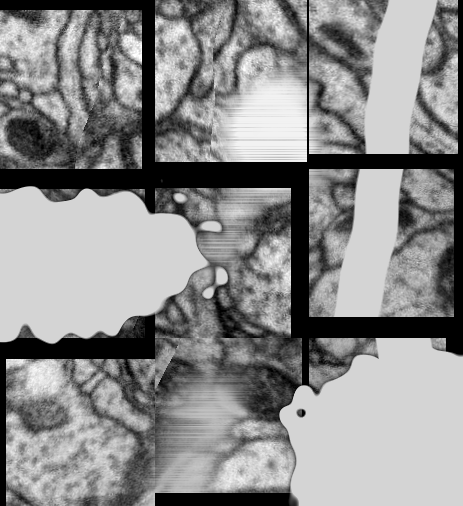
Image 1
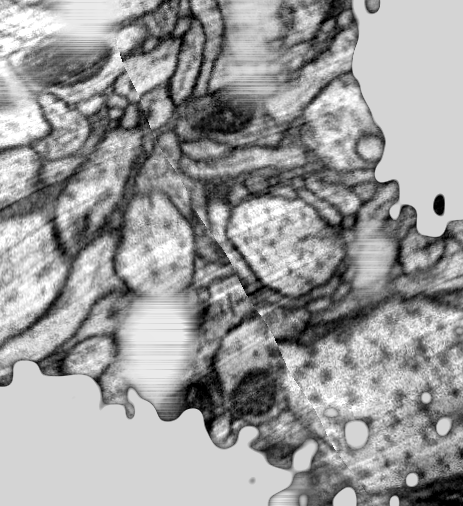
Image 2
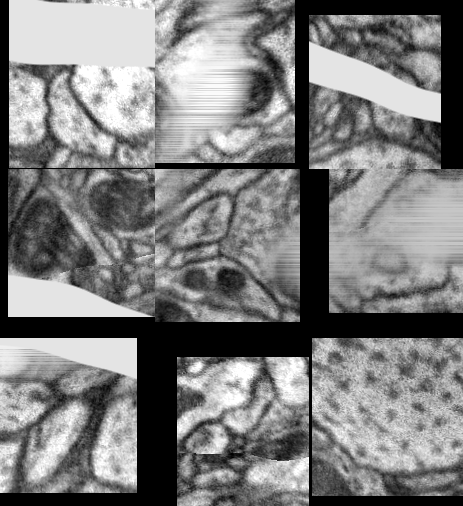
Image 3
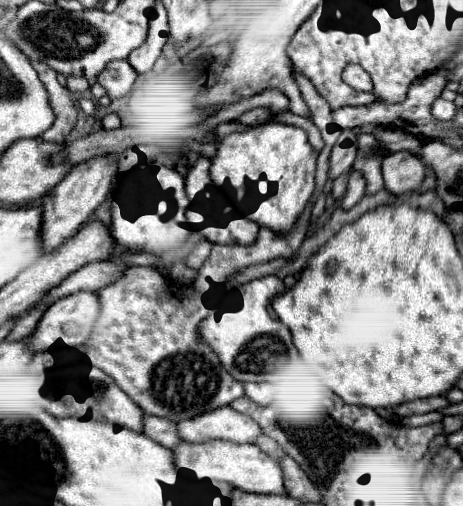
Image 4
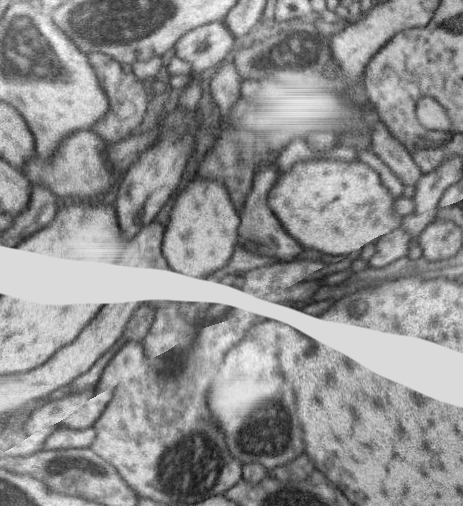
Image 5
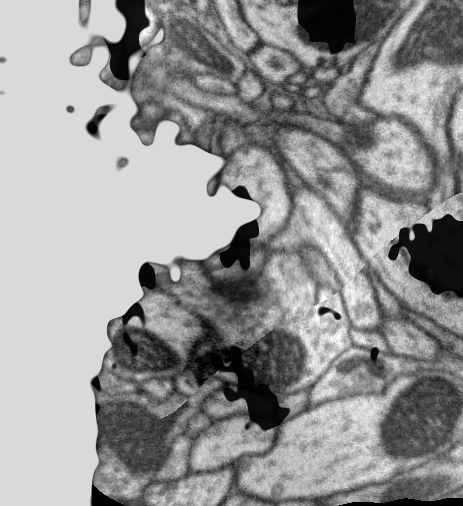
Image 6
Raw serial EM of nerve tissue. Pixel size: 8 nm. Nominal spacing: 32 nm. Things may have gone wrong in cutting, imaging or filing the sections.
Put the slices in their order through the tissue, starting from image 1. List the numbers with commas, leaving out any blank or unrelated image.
1, 2, 5, 6, 4, 3

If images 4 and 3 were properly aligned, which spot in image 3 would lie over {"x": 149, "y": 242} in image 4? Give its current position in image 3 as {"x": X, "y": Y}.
{"x": 121, "y": 487}

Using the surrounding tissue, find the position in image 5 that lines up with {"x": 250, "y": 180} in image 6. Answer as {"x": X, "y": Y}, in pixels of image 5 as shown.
{"x": 199, "y": 218}

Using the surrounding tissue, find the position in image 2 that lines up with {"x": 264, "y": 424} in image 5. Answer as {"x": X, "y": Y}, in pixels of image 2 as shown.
{"x": 253, "y": 387}

